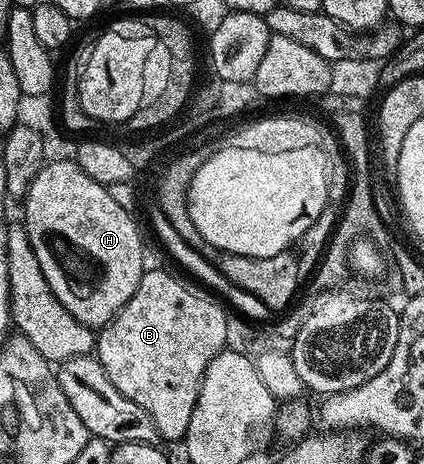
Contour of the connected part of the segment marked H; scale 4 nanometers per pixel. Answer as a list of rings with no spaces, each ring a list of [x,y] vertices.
[[[75,160],[46,161],[36,179],[32,179],[24,204],[26,234],[40,262],[40,271],[44,271],[44,279],[48,279],[48,287],[52,287],[52,295],[64,303],[72,319],[80,319],[89,329],[101,330],[121,311],[124,303],[132,299],[148,265],[142,258],[142,233],[130,218],[131,210],[120,207],[109,195],[107,186],[88,179]]]

